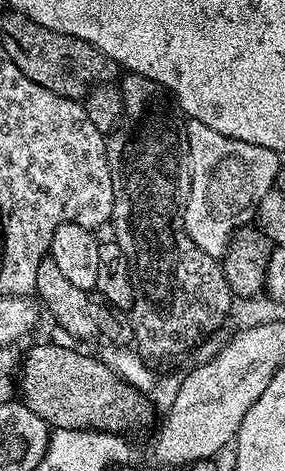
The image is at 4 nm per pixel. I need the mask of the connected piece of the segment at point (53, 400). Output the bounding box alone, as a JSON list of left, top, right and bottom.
[16,344,154,433]

